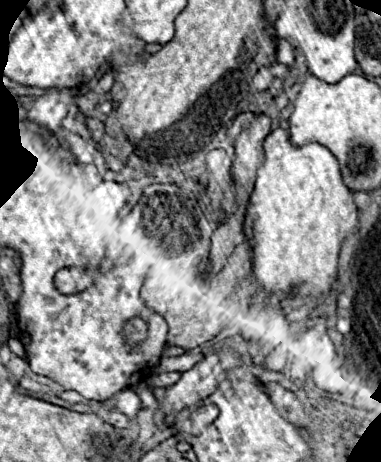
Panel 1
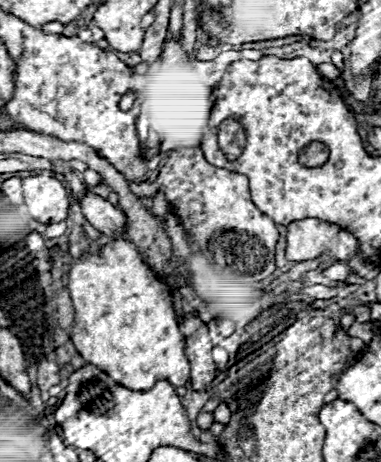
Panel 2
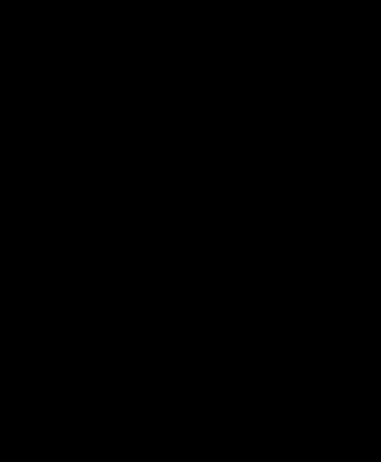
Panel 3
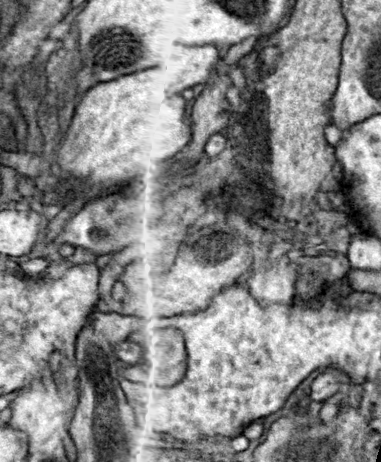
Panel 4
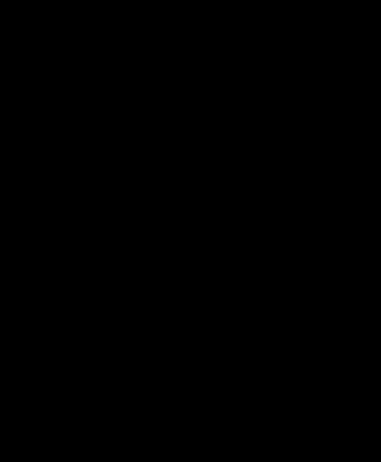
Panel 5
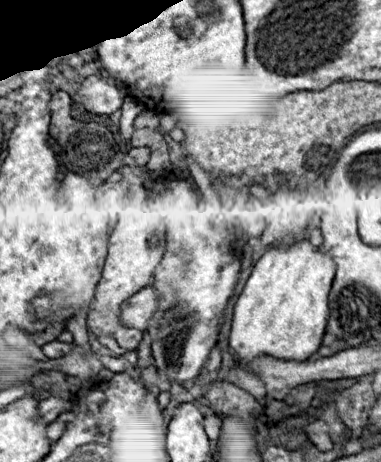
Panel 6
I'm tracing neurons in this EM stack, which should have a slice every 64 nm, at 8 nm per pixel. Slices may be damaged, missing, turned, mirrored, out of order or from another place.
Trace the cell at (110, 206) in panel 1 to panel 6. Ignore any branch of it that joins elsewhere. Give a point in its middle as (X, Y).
(76, 194)

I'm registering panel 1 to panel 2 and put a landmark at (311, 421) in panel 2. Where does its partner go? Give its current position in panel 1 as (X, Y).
(182, 35)

